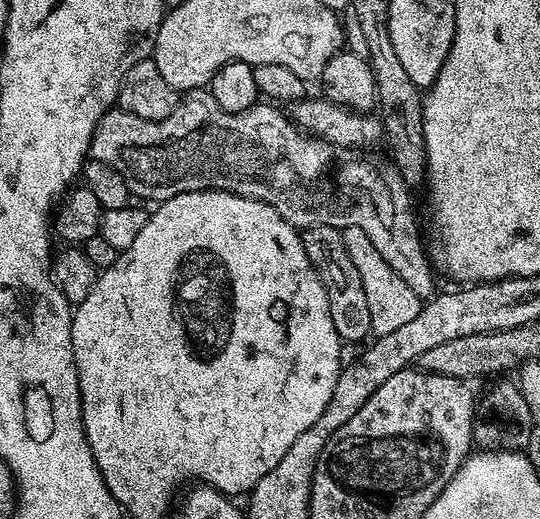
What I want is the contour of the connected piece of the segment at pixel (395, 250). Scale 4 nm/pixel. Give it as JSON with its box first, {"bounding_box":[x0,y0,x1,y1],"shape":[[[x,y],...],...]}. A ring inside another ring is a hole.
{"bounding_box":[89,88,436,298],"shape":[[[206,88],[185,91],[172,116],[164,120],[144,120],[127,110],[111,108],[94,130],[89,157],[116,168],[120,176],[124,176],[131,195],[135,199],[147,198],[150,204],[166,202],[172,196],[180,196],[184,192],[223,190],[257,202],[266,202],[276,208],[276,212],[280,212],[285,222],[296,228],[360,228],[364,236],[372,240],[376,252],[384,256],[392,272],[396,272],[396,276],[400,276],[400,280],[404,280],[404,284],[408,284],[408,288],[412,288],[418,298],[433,298],[436,293],[436,272],[428,252],[426,256],[426,250],[422,247],[422,234],[418,231],[414,206],[410,203],[412,190],[402,182],[394,163],[385,157],[365,158],[362,155],[365,153],[335,146],[325,138],[311,136],[293,117],[286,115],[285,118],[278,110],[281,109],[274,104],[259,104],[244,112],[224,112],[224,108],[212,100]]]}

